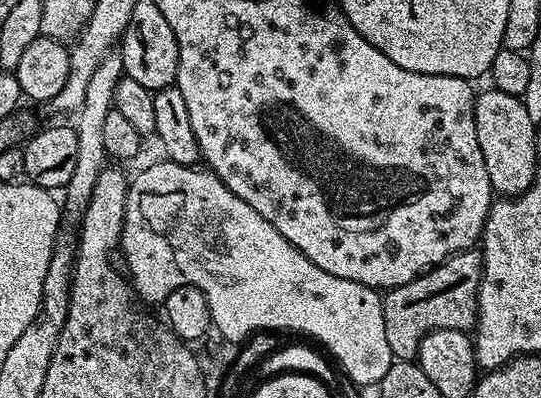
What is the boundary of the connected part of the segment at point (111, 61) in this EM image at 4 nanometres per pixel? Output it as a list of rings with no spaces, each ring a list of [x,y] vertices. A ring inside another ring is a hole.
[[[115,47],[103,59],[100,67],[96,67],[96,72],[88,83],[88,91],[84,91],[84,103],[76,113],[76,118],[78,117],[78,122],[76,122],[78,131],[76,171],[72,171],[72,179],[66,184],[64,190],[64,196],[66,196],[66,201],[64,197],[64,217],[67,222],[81,222],[82,212],[88,207],[91,195],[94,193],[96,179],[107,166],[108,158],[104,151],[104,138],[102,138],[104,118],[108,116],[108,111],[114,108],[114,91],[123,76],[122,51],[121,48]]]

